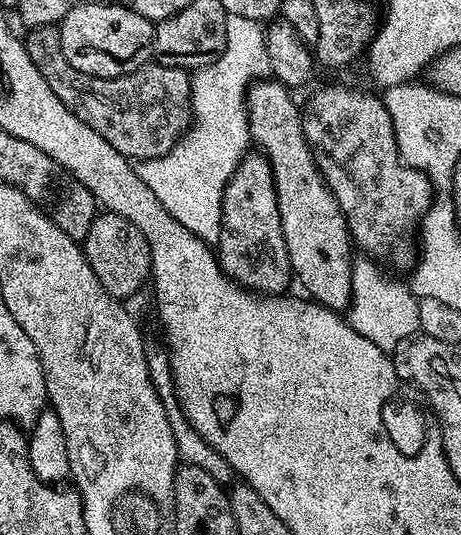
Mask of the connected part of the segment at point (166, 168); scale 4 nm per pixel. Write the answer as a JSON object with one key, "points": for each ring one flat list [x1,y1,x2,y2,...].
{"points":[[228,16,226,18,226,50,210,66,195,69,192,78,192,119,183,136,164,156,139,161,135,165,138,178,154,190,154,198,166,206,166,210,186,230,193,232,209,246,220,241,220,218,222,216,222,194,226,182,234,174,238,162,250,146,248,135,248,110,246,101,250,85,269,75,264,28,261,21]]}

